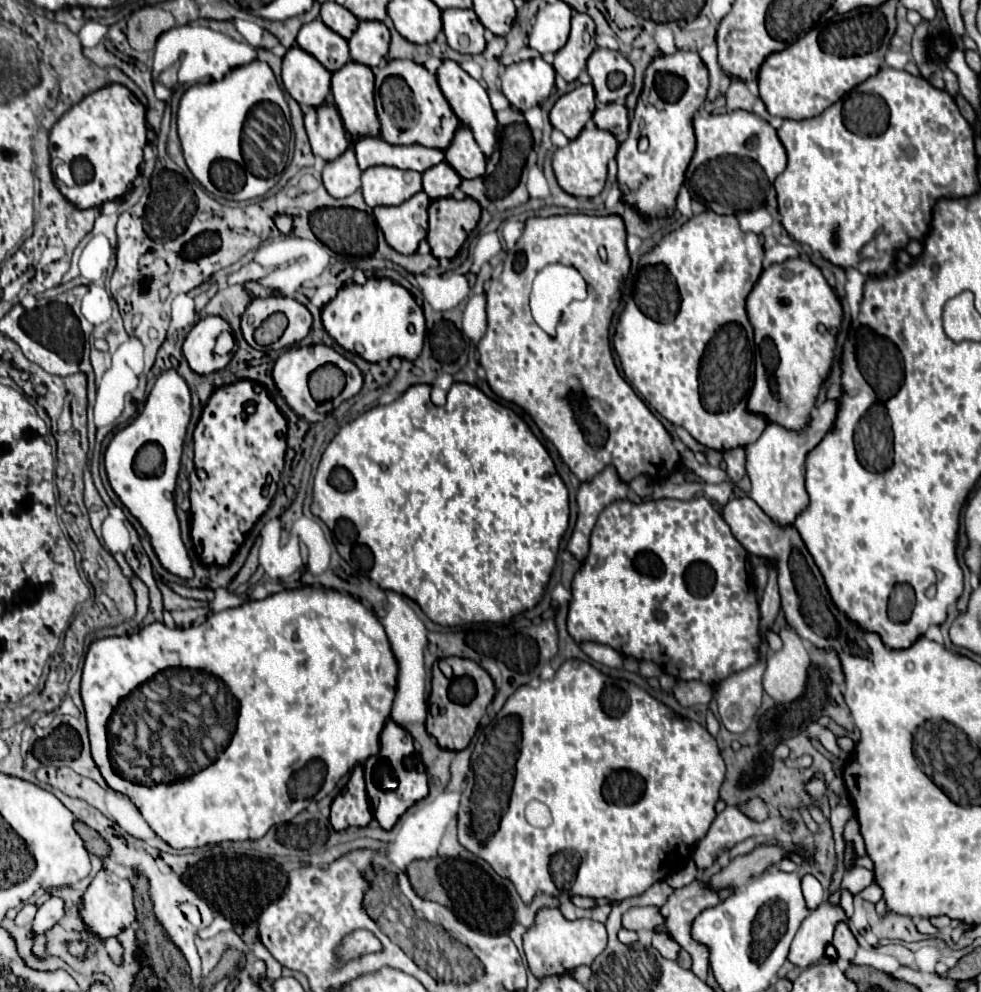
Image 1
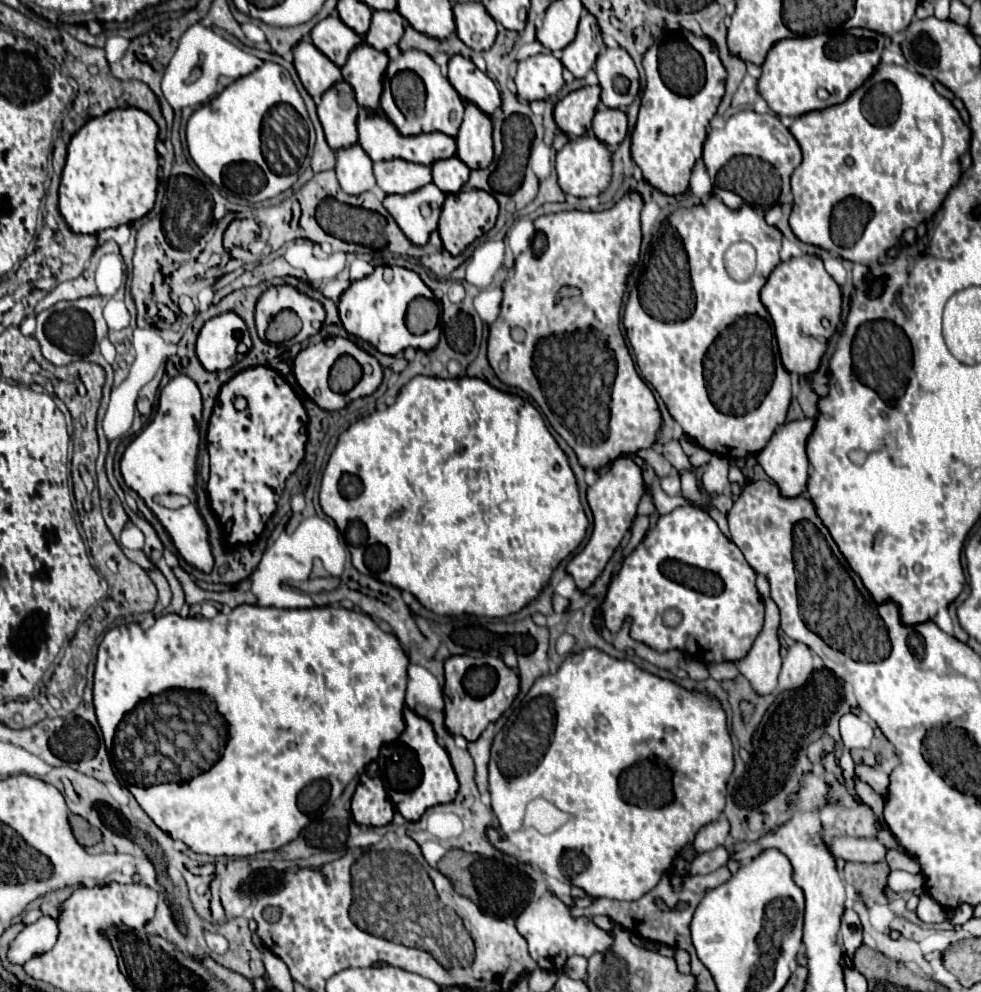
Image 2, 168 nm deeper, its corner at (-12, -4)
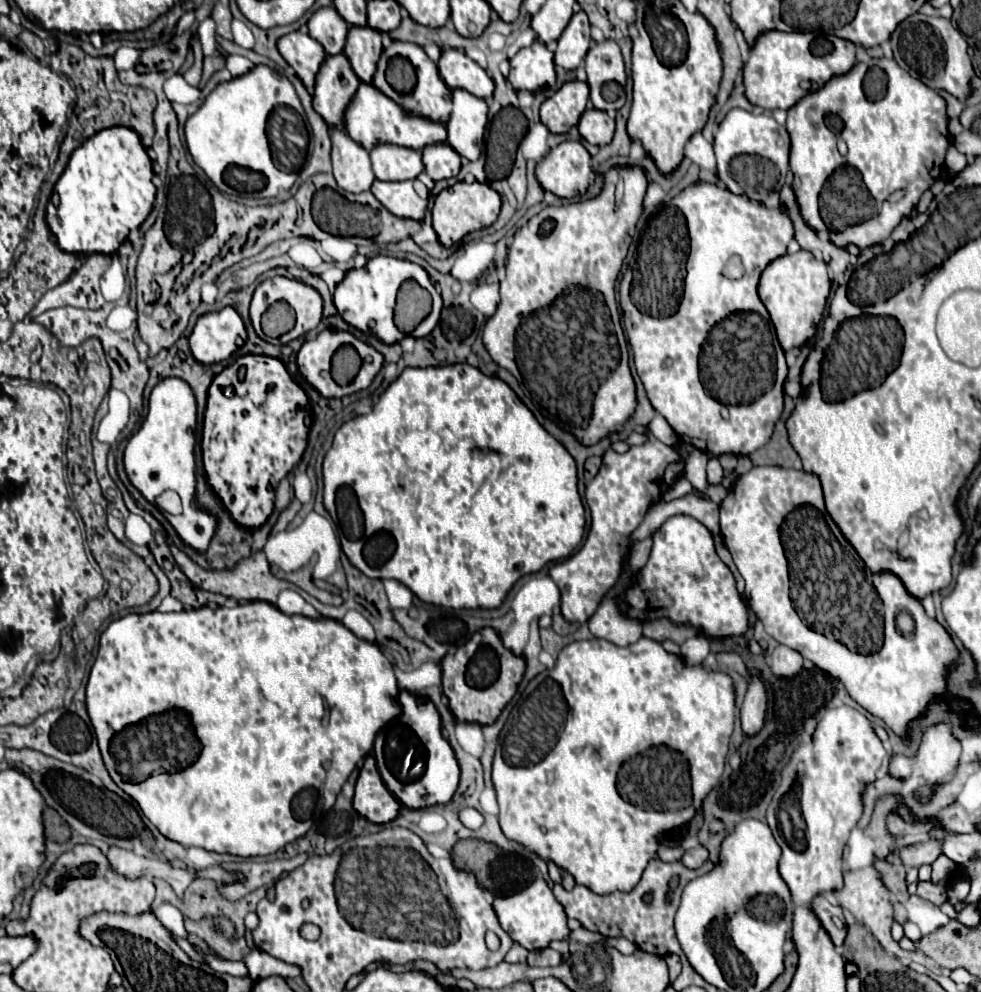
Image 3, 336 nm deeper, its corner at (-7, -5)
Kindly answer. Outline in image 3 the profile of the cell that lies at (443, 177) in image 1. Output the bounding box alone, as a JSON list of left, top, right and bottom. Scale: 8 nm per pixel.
[422,143,460,181]

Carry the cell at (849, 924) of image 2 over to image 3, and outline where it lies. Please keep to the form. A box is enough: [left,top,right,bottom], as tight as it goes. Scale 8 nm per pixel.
[812,895,846,949]

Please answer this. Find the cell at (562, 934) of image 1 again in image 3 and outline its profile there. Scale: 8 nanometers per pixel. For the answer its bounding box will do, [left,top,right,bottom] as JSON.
[494,877,570,951]

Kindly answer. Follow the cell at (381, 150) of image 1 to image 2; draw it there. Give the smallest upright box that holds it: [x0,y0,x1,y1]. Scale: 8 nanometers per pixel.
[357,110,457,166]

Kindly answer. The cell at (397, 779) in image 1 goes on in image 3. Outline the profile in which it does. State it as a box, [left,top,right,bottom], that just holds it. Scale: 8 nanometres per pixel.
[376,691,460,809]

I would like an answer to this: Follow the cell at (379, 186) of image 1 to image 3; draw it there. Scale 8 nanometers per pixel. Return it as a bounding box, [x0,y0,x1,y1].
[370,143,424,181]

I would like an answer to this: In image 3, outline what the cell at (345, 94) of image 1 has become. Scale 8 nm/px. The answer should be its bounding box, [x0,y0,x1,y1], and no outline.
[344,27,382,83]

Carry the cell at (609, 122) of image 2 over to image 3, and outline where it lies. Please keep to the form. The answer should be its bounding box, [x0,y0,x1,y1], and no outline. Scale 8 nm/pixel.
[578,109,614,145]

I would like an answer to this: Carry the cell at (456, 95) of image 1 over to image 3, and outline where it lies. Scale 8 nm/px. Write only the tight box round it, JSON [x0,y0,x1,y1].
[438,47,494,99]

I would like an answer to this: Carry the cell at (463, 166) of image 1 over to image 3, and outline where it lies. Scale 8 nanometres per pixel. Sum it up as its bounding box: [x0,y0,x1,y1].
[446,87,488,161]

